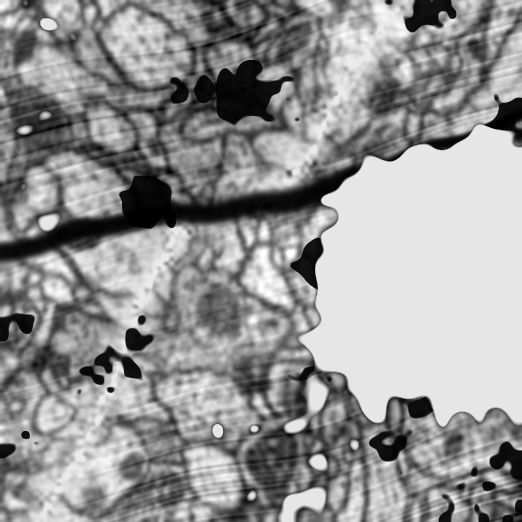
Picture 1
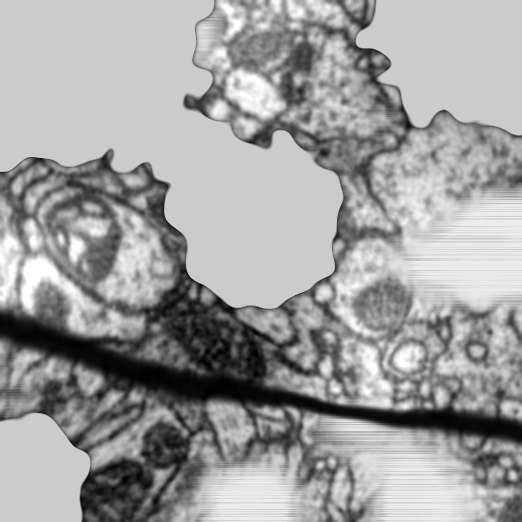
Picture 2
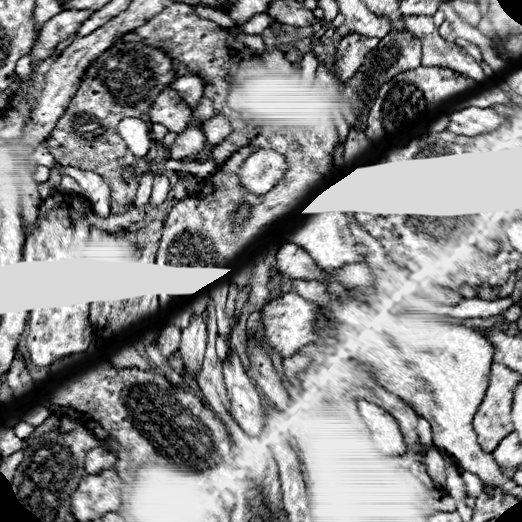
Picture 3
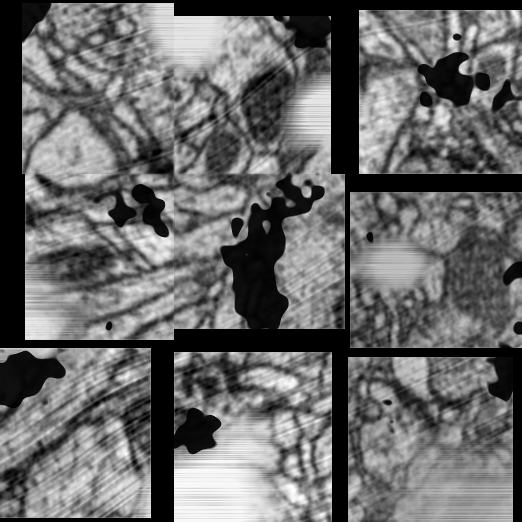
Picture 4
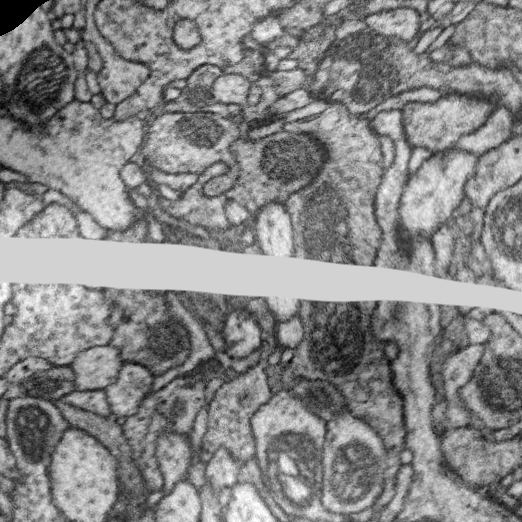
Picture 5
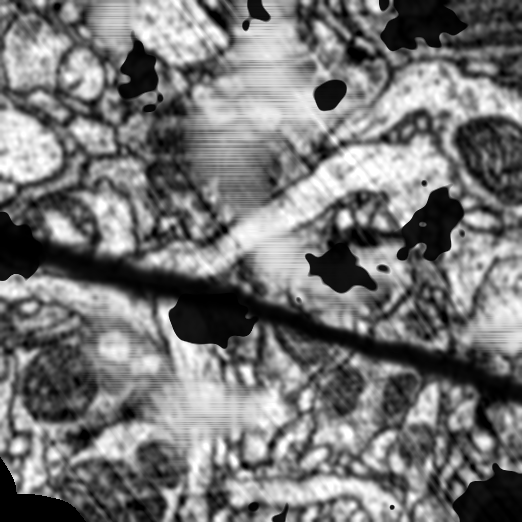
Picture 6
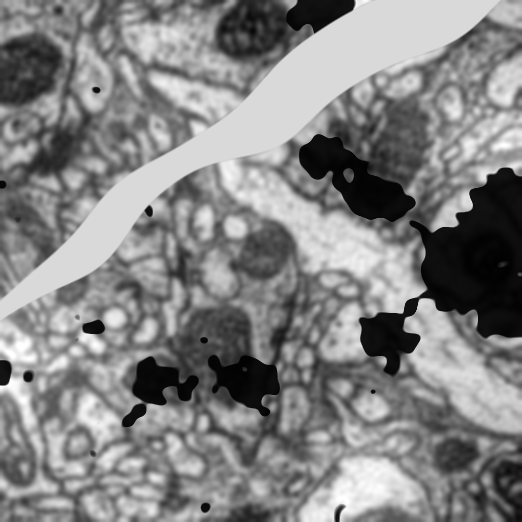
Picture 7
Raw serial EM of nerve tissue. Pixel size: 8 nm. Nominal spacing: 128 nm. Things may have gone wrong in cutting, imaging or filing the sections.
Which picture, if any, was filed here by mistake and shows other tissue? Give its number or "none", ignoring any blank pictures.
none

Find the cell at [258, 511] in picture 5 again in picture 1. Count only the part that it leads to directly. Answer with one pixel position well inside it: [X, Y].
[90, 192]

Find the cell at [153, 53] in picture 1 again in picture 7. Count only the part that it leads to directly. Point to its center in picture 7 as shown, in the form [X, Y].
[230, 39]

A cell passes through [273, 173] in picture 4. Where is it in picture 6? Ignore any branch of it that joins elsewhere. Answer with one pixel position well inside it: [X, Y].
[515, 149]

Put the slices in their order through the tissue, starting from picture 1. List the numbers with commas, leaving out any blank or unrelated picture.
1, 2, 5, 6, 7, 3, 4

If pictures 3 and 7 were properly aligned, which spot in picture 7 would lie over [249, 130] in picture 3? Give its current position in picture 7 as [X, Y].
[165, 211]

